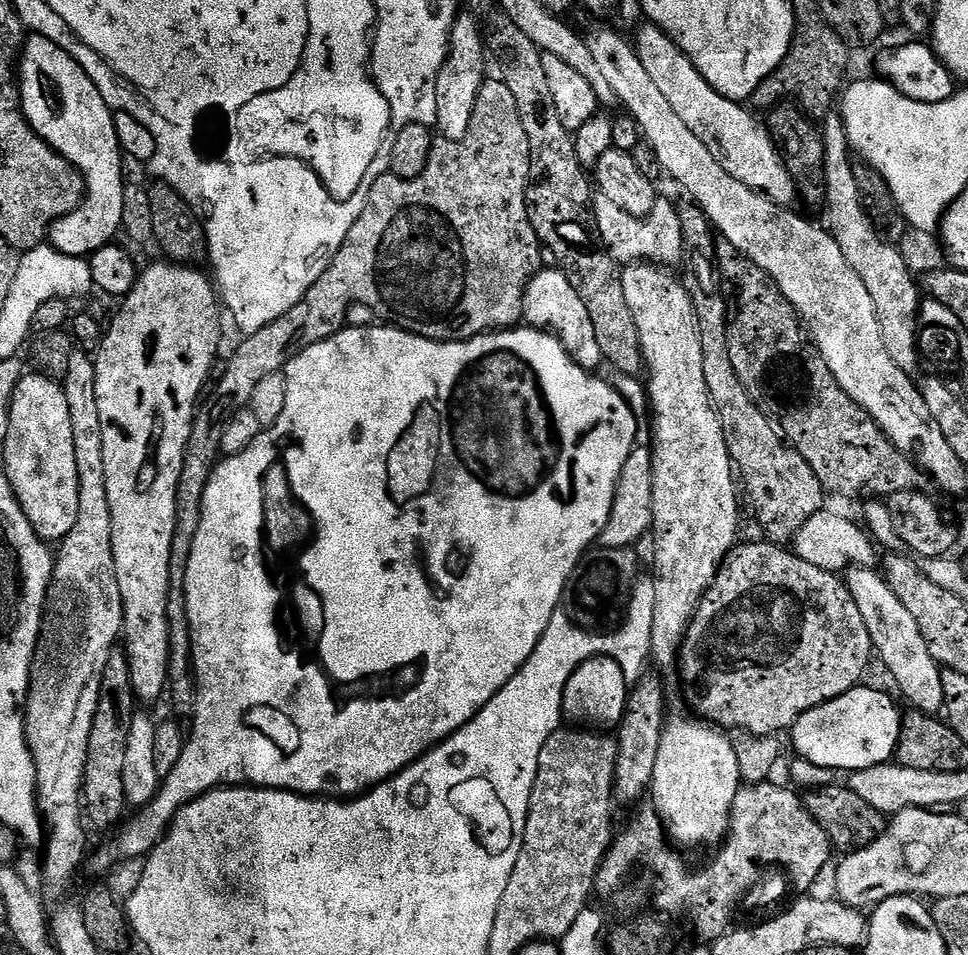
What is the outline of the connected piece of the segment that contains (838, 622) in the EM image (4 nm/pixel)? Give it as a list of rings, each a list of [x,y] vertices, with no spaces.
[[[771,542],[759,543],[737,543],[726,559],[721,562],[718,574],[700,600],[698,610],[688,627],[688,633],[684,635],[684,642],[680,645],[678,672],[684,675],[684,680],[688,683],[688,696],[696,707],[694,712],[697,717],[724,730],[753,732],[759,736],[776,736],[781,734],[780,732],[787,733],[791,730],[807,711],[814,710],[815,707],[820,707],[832,699],[837,699],[859,685],[865,679],[863,678],[864,671],[868,668],[868,659],[873,659],[874,649],[870,630],[866,630],[866,622],[862,622],[862,610],[854,606],[854,598],[850,594],[847,583],[837,573],[827,572],[818,566],[810,566],[810,562],[806,562],[787,547]]]

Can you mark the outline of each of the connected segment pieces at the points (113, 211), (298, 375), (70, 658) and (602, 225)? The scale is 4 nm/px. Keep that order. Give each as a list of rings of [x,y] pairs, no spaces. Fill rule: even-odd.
[[[29,35],[18,61],[20,104],[30,126],[56,151],[66,157],[84,177],[84,201],[50,229],[50,243],[62,254],[88,258],[99,248],[117,239],[123,222],[125,157],[115,132],[112,109],[106,106],[98,86],[90,82],[86,70],[50,38]]]
[[[348,326],[348,327],[345,327],[345,328],[344,328],[344,329],[343,329],[343,330],[341,330],[341,331],[338,331],[338,332],[336,332],[336,333],[334,333],[334,335],[333,335],[333,336],[331,336],[331,337],[330,337],[330,338],[326,338],[326,339],[325,339],[325,340],[323,340],[323,341],[322,341],[322,342],[318,342],[318,343],[317,343],[317,344],[315,344],[315,345],[314,345],[314,346],[310,346],[310,347],[309,347],[309,348],[307,348],[307,349],[306,349],[306,350],[302,350],[302,351],[301,351],[301,352],[299,352],[299,353],[298,353],[298,354],[297,354],[297,356],[296,356],[296,357],[294,357],[294,359],[293,359],[293,360],[292,360],[292,361],[291,361],[291,362],[290,362],[290,363],[289,363],[289,364],[287,364],[287,366],[285,366],[285,368],[284,368],[284,370],[283,370],[283,374],[284,374],[284,377],[285,377],[285,378],[286,378],[286,406],[285,406],[285,407],[284,407],[284,409],[282,409],[282,414],[281,414],[281,415],[280,415],[280,417],[279,417],[279,418],[278,418],[278,422],[274,422],[274,423],[273,423],[273,424],[272,424],[272,425],[271,425],[271,426],[270,426],[270,427],[269,427],[269,428],[266,428],[266,429],[263,429],[263,431],[261,431],[261,433],[260,433],[260,436],[259,436],[259,437],[258,437],[258,438],[254,438],[254,442],[253,442],[253,443],[252,443],[252,444],[251,444],[251,445],[250,445],[250,446],[246,446],[246,450],[242,450],[242,451],[241,451],[241,452],[239,452],[239,453],[238,453],[238,454],[234,454],[234,455],[233,455],[233,456],[224,456],[224,457],[223,457],[223,459],[221,459],[221,460],[220,460],[220,461],[219,461],[219,463],[217,463],[217,465],[216,465],[216,469],[215,469],[215,470],[213,470],[213,471],[212,471],[212,473],[211,473],[211,474],[210,474],[210,482],[209,482],[209,483],[208,483],[208,485],[207,485],[207,486],[206,486],[206,494],[205,494],[205,495],[204,495],[204,497],[203,497],[203,498],[202,498],[202,522],[198,522],[198,534],[194,534],[194,546],[190,546],[190,556],[189,556],[189,558],[188,558],[188,565],[187,565],[187,566],[186,566],[186,568],[185,568],[185,570],[184,570],[184,613],[185,613],[185,614],[186,614],[186,615],[187,615],[187,616],[188,616],[188,618],[189,618],[189,621],[190,621],[190,623],[191,623],[191,625],[192,625],[192,627],[193,627],[193,629],[194,629],[194,632],[195,632],[195,635],[193,635],[193,637],[192,637],[192,666],[193,666],[193,669],[194,669],[194,675],[195,675],[195,678],[196,678],[196,711],[195,711],[195,713],[194,713],[194,715],[193,715],[193,716],[192,716],[192,717],[191,717],[191,720],[190,720],[190,723],[192,723],[192,732],[191,732],[191,728],[190,728],[190,738],[188,738],[188,739],[185,739],[185,741],[184,741],[184,749],[183,749],[183,750],[182,750],[182,758],[178,758],[178,766],[174,766],[174,770],[172,770],[172,771],[171,771],[171,772],[170,772],[170,774],[169,774],[169,775],[168,775],[168,776],[165,776],[165,777],[163,777],[163,780],[162,780],[162,783],[161,783],[161,785],[160,785],[160,789],[158,789],[158,791],[156,791],[156,797],[155,797],[155,798],[153,798],[153,799],[152,799],[152,802],[151,802],[151,804],[150,804],[150,805],[149,805],[149,806],[148,806],[148,807],[147,807],[147,808],[146,808],[146,809],[145,809],[145,810],[144,810],[144,811],[142,811],[142,810],[140,810],[140,811],[137,811],[137,812],[140,812],[140,813],[138,813],[138,814],[137,814],[137,816],[132,816],[132,815],[129,815],[129,816],[128,816],[128,817],[127,817],[127,820],[126,820],[126,823],[125,823],[125,824],[124,824],[124,825],[123,825],[123,826],[120,826],[120,827],[117,827],[117,828],[116,828],[116,829],[115,829],[115,832],[114,832],[114,835],[116,835],[116,840],[112,840],[112,841],[110,841],[110,842],[109,842],[109,844],[104,844],[104,845],[102,845],[102,846],[101,846],[101,848],[100,848],[100,849],[98,849],[98,850],[97,850],[97,852],[96,852],[96,853],[94,853],[94,854],[93,854],[93,856],[92,856],[92,853],[91,853],[91,856],[90,856],[90,864],[91,864],[91,860],[92,860],[92,868],[93,868],[93,870],[94,870],[94,871],[96,871],[96,872],[108,872],[108,871],[110,871],[110,870],[111,870],[111,868],[112,868],[112,863],[114,863],[114,862],[115,862],[115,860],[136,860],[136,859],[138,859],[138,860],[137,860],[137,861],[139,861],[139,860],[140,860],[140,859],[141,859],[141,858],[144,858],[144,857],[147,857],[147,855],[148,855],[148,853],[149,853],[149,852],[153,852],[153,851],[154,851],[154,850],[155,850],[155,849],[156,849],[156,846],[157,846],[157,844],[159,844],[159,843],[160,843],[160,841],[161,841],[161,840],[163,840],[163,839],[164,839],[164,834],[165,834],[165,831],[166,831],[166,829],[167,829],[167,827],[168,827],[168,825],[169,825],[169,824],[171,824],[171,823],[172,823],[172,820],[173,820],[173,819],[174,819],[174,817],[176,817],[176,815],[177,815],[177,814],[179,814],[179,812],[180,812],[180,810],[181,810],[181,809],[182,809],[182,808],[184,808],[184,807],[185,807],[185,806],[187,806],[187,805],[188,805],[188,803],[190,803],[190,802],[191,802],[191,800],[196,800],[196,799],[197,799],[197,798],[199,798],[199,797],[200,797],[200,796],[205,796],[205,795],[206,795],[206,793],[208,793],[208,792],[210,792],[210,791],[212,791],[212,789],[213,789],[213,788],[222,788],[222,787],[225,787],[225,786],[251,786],[251,787],[253,787],[253,788],[277,788],[277,789],[278,789],[278,790],[282,790],[282,791],[283,791],[283,792],[296,792],[296,793],[297,793],[297,794],[298,794],[298,795],[300,795],[300,796],[319,796],[319,797],[321,797],[321,798],[355,798],[355,797],[357,797],[357,796],[359,796],[359,795],[361,795],[361,794],[363,794],[363,793],[365,793],[365,792],[367,792],[367,791],[369,791],[369,790],[371,790],[371,789],[373,789],[373,788],[375,788],[375,787],[376,787],[376,785],[377,785],[377,784],[381,784],[381,783],[382,783],[382,781],[384,781],[384,780],[388,780],[388,779],[390,779],[390,778],[391,778],[391,776],[396,776],[396,775],[398,775],[398,773],[399,773],[399,772],[401,772],[401,770],[402,770],[402,769],[404,769],[404,767],[405,767],[405,766],[406,766],[406,765],[408,765],[408,764],[412,764],[412,763],[414,763],[414,762],[415,762],[415,760],[416,760],[416,759],[417,759],[417,758],[418,758],[418,757],[420,757],[420,756],[422,756],[422,755],[424,755],[424,753],[425,753],[425,752],[428,752],[428,751],[429,751],[429,750],[430,750],[430,749],[432,749],[432,748],[435,748],[435,747],[436,747],[436,745],[437,745],[437,744],[440,744],[440,743],[441,743],[441,742],[443,742],[443,740],[444,740],[444,739],[445,739],[445,738],[446,738],[446,737],[447,737],[447,736],[453,736],[453,734],[455,734],[455,733],[456,733],[456,732],[457,732],[457,730],[458,730],[458,729],[460,729],[460,728],[461,728],[461,727],[462,727],[462,726],[466,726],[466,722],[470,722],[470,721],[471,721],[471,720],[472,720],[472,719],[473,719],[473,718],[474,718],[474,717],[476,717],[476,715],[477,715],[477,714],[479,714],[479,713],[480,713],[480,712],[481,712],[481,711],[482,711],[482,710],[483,710],[483,708],[484,708],[484,707],[485,707],[485,706],[486,706],[486,702],[490,702],[490,698],[494,698],[494,694],[498,694],[498,690],[502,690],[502,686],[506,686],[506,682],[510,682],[510,678],[514,678],[514,674],[518,674],[518,670],[519,670],[519,669],[520,669],[520,667],[522,667],[522,666],[523,666],[523,665],[524,665],[524,663],[525,663],[525,662],[526,662],[526,658],[530,658],[530,654],[534,654],[534,646],[538,646],[538,642],[539,642],[539,641],[540,641],[540,639],[541,639],[541,638],[542,638],[542,634],[543,634],[543,633],[544,633],[544,631],[545,631],[545,630],[546,630],[546,626],[550,626],[550,618],[551,618],[551,617],[552,617],[552,615],[554,615],[554,614],[555,614],[555,613],[556,613],[556,611],[557,611],[557,610],[558,610],[558,609],[559,609],[559,608],[560,608],[560,607],[561,607],[561,604],[560,604],[560,599],[562,599],[562,598],[563,598],[563,596],[564,596],[564,599],[565,599],[565,596],[566,596],[566,589],[567,589],[567,587],[568,587],[568,579],[569,579],[569,578],[570,578],[570,577],[571,577],[571,576],[573,576],[573,575],[574,575],[574,573],[575,573],[575,572],[576,572],[576,571],[577,571],[577,569],[579,569],[579,568],[580,568],[580,567],[581,567],[581,564],[582,564],[582,561],[583,561],[583,559],[584,559],[584,557],[585,557],[585,555],[586,555],[586,553],[587,553],[587,552],[588,552],[588,551],[589,551],[589,549],[591,549],[591,548],[592,548],[592,547],[593,547],[593,545],[595,545],[595,544],[596,544],[596,543],[597,543],[597,541],[599,541],[599,538],[600,538],[600,535],[601,535],[601,534],[602,534],[602,530],[603,530],[603,529],[604,529],[604,527],[605,527],[605,526],[606,526],[606,522],[607,522],[607,521],[608,521],[608,519],[609,519],[609,518],[610,518],[610,510],[611,510],[611,509],[612,509],[612,507],[613,507],[613,506],[614,506],[614,494],[615,494],[615,493],[616,493],[616,483],[617,483],[617,482],[618,482],[618,478],[619,478],[619,477],[620,477],[620,475],[621,475],[621,474],[622,474],[622,466],[626,466],[626,458],[630,458],[630,454],[631,454],[631,453],[632,453],[632,449],[633,449],[633,448],[635,448],[635,447],[636,447],[636,445],[637,445],[637,443],[638,443],[638,437],[636,437],[636,416],[635,416],[635,414],[634,414],[634,413],[632,413],[632,408],[631,408],[631,406],[630,406],[630,405],[628,405],[628,404],[627,404],[627,402],[626,402],[626,401],[624,401],[624,396],[623,396],[623,394],[622,394],[622,393],[620,393],[620,392],[615,392],[615,390],[614,390],[614,389],[612,389],[612,388],[611,388],[611,386],[610,386],[610,385],[608,385],[608,384],[607,384],[607,382],[606,382],[606,381],[604,381],[604,380],[599,380],[599,378],[598,378],[598,377],[596,377],[596,374],[593,374],[593,373],[592,373],[592,372],[591,372],[591,371],[589,371],[589,369],[586,369],[586,368],[583,368],[583,367],[582,367],[582,366],[578,366],[578,365],[577,365],[577,364],[576,364],[576,363],[574,363],[574,361],[572,361],[572,359],[571,359],[571,358],[570,358],[570,354],[569,354],[569,353],[568,353],[568,352],[567,352],[567,351],[566,351],[566,350],[565,350],[565,348],[564,348],[564,347],[563,347],[563,346],[562,346],[562,342],[561,342],[561,341],[560,341],[560,339],[558,339],[558,337],[556,337],[556,336],[554,336],[554,335],[552,335],[552,333],[550,333],[550,332],[546,332],[546,331],[543,331],[543,330],[541,330],[541,329],[538,329],[538,328],[534,328],[534,327],[531,327],[531,326],[517,326],[517,327],[515,327],[515,328],[509,328],[509,329],[507,329],[507,330],[497,330],[497,331],[495,331],[495,332],[485,332],[485,333],[484,333],[484,335],[482,335],[482,336],[475,336],[475,337],[474,337],[474,338],[470,338],[470,339],[469,339],[469,340],[431,340],[431,339],[430,339],[430,338],[426,338],[426,337],[425,337],[425,336],[415,336],[415,335],[414,335],[414,334],[413,334],[413,332],[406,332],[406,331],[404,331],[404,329],[402,329],[402,328],[397,328],[397,327],[395,327],[395,326],[380,326],[380,327],[384,327],[384,328],[352,328],[352,327],[353,327],[353,326]],[[274,468],[278,468],[278,470],[282,470],[282,476],[284,476],[284,484],[286,484],[286,496],[284,496],[284,502],[286,502],[286,510],[288,510],[288,518],[290,518],[290,520],[292,520],[292,526],[286,526],[286,528],[282,528],[282,530],[292,530],[292,534],[290,534],[290,536],[288,536],[288,540],[284,540],[284,542],[276,542],[276,540],[274,540],[274,536],[272,536],[272,526],[270,526],[270,506],[268,506],[268,500],[270,500],[270,496],[268,496],[268,476],[270,476],[270,472],[272,472],[272,470],[274,470]]]
[[[74,350],[70,354],[70,366],[62,377],[62,387],[66,402],[70,405],[74,462],[78,462],[78,519],[74,521],[74,530],[70,530],[70,534],[59,541],[58,551],[54,556],[52,581],[44,603],[44,621],[40,627],[40,641],[32,659],[28,701],[24,703],[24,732],[28,735],[28,748],[32,751],[32,761],[36,767],[36,802],[46,825],[46,843],[43,845],[44,880],[56,892],[62,891],[71,882],[76,867],[86,860],[86,820],[82,815],[82,797],[90,730],[94,726],[94,714],[98,710],[106,662],[117,647],[116,639],[121,639],[124,630],[124,603],[114,566],[112,515],[110,498],[106,494],[106,466],[102,458],[102,421],[98,418],[96,362],[89,353]]]
[[[600,194],[594,200],[594,215],[601,245],[608,255],[621,266],[631,266],[645,258],[664,266],[676,266],[672,264],[678,263],[680,256],[682,260],[685,255],[677,205],[675,203],[672,205],[664,198],[657,199],[654,210],[650,210],[648,216],[635,216],[622,210],[622,206],[618,206],[617,203],[610,202],[608,196]]]

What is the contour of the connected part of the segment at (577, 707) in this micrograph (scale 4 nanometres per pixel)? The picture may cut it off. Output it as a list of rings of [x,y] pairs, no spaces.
[[[591,656],[566,682],[563,719],[580,730],[616,730],[628,709],[630,681],[615,656]]]

